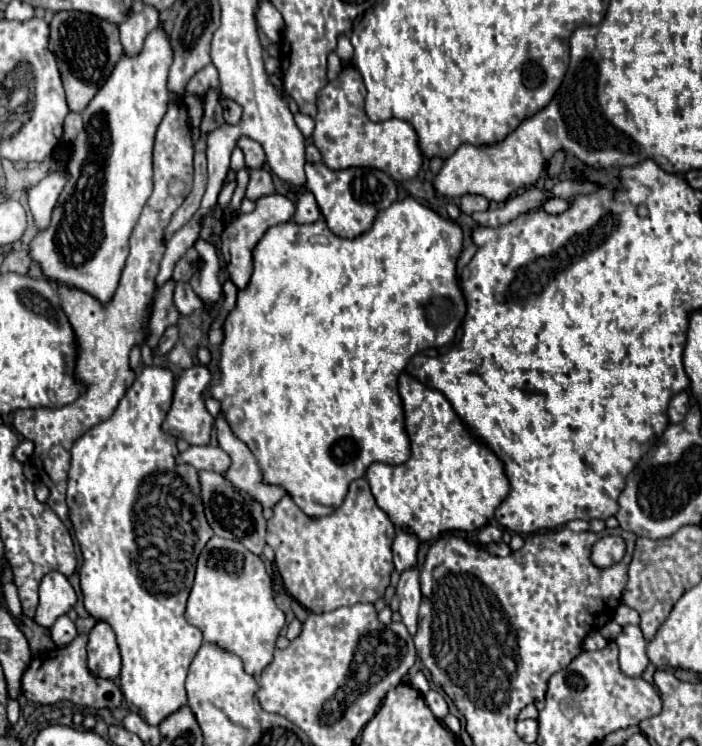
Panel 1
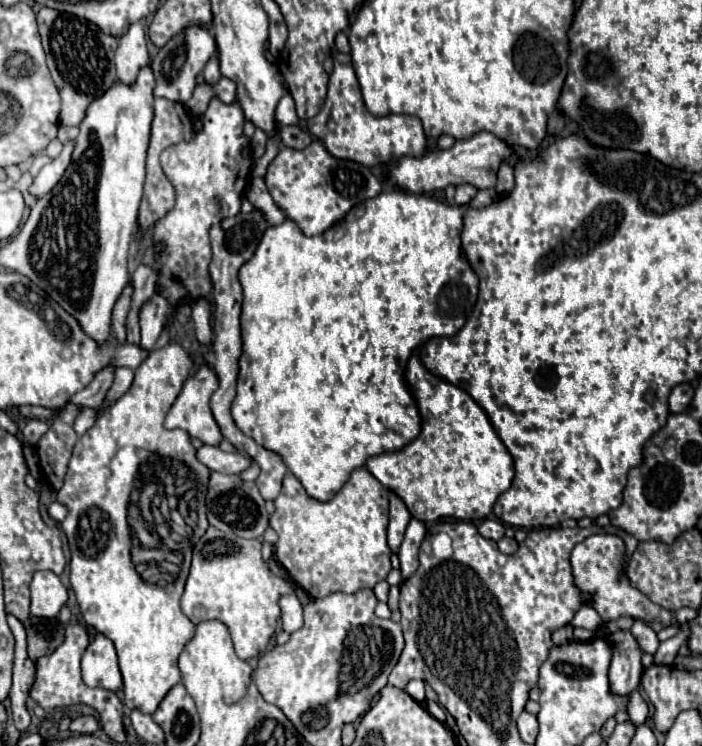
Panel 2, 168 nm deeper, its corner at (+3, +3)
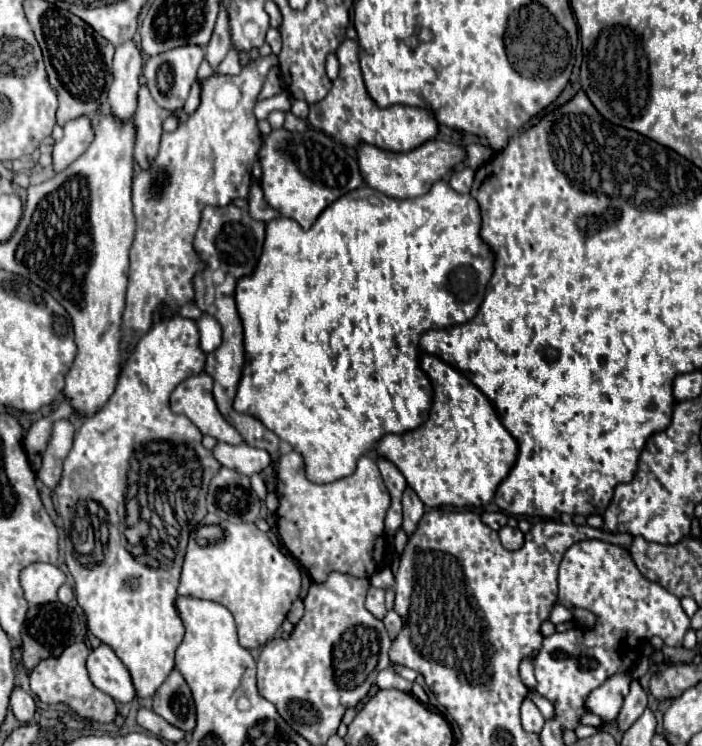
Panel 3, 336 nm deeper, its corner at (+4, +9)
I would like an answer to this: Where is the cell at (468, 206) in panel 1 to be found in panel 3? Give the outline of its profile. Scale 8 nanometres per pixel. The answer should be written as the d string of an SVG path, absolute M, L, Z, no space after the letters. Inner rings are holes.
M466 166L466 168L460 170L460 172L452 172L452 176L450 176L450 186L452 186L456 192L470 192L472 180L474 180L474 170Z

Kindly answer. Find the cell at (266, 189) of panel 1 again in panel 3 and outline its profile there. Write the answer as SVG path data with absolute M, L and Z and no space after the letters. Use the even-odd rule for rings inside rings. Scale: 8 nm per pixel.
M252 184L252 186L250 186L248 204L250 204L250 214L252 214L252 218L258 220L258 222L264 222L264 224L266 224L266 222L270 222L270 220L274 220L274 218L280 216L278 210L274 210L272 206L268 206L268 204L264 202L264 196L262 196L262 190L260 190L258 184Z

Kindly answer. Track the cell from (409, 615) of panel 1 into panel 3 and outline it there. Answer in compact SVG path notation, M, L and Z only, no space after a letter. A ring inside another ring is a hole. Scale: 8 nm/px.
M406 486L404 494L402 494L402 508L404 508L404 530L406 534L412 534L412 530L416 530L416 522L422 518L424 514L424 504L420 502L420 498L416 496L416 492Z

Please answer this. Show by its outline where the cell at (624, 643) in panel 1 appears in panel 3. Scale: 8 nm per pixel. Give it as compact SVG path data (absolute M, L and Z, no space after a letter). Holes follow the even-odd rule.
M618 674L616 678L608 678L604 686L598 686L588 694L586 710L602 720L602 724L598 726L600 730L610 726L618 718L624 694L628 694L628 682L630 682L628 676Z

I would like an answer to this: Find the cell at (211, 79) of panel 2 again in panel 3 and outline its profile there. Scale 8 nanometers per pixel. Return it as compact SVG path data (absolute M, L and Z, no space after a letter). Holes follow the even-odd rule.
M220 2L220 14L214 26L214 34L206 46L206 60L210 62L210 66L218 68L218 64L224 60L230 48L232 48L232 40L230 40L230 28L228 28L228 12Z

